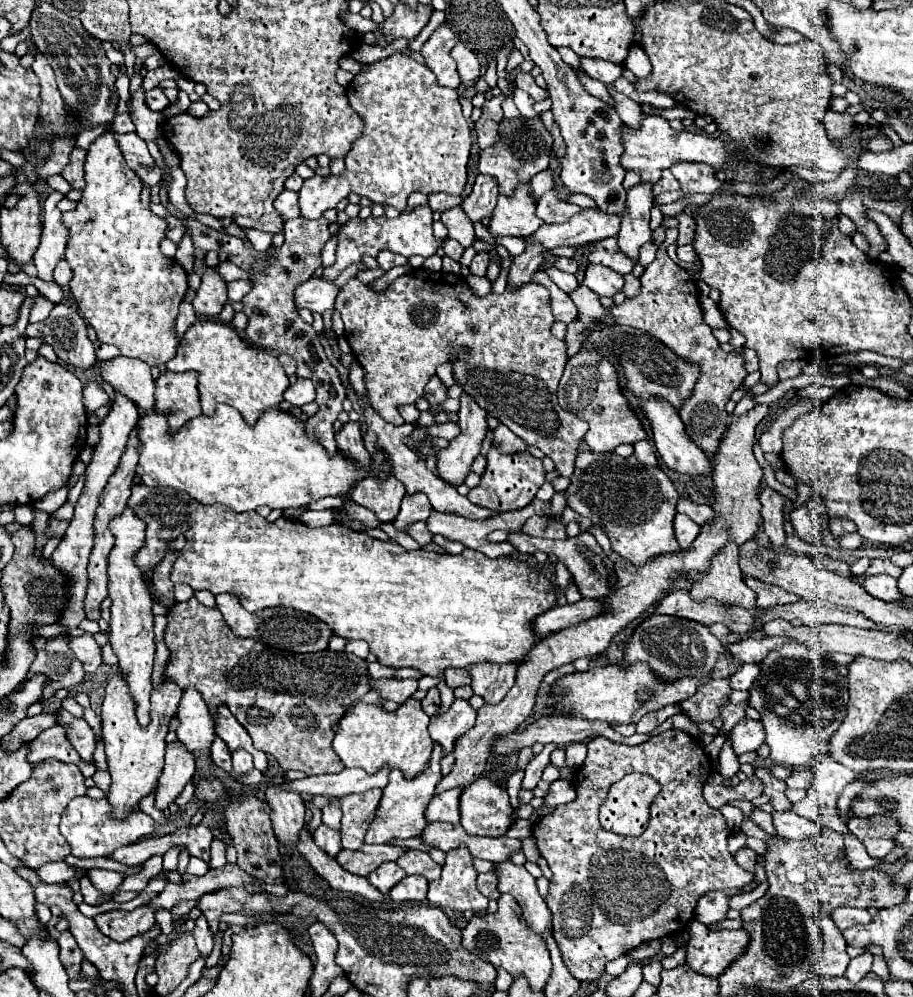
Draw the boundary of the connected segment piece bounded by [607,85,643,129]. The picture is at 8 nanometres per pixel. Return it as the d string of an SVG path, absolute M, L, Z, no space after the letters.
M607 85L607 89L615 97L615 109L617 109L619 117L625 121L625 125L631 127L631 129L639 129L641 127L641 119L643 119L643 113L641 113L639 103L635 103L633 99L617 93L611 85Z

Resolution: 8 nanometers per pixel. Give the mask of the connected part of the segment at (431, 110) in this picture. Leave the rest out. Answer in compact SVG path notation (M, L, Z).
M395 51L391 57L375 61L365 71L361 71L347 85L347 99L351 109L355 109L355 113L365 123L363 135L355 139L351 151L345 155L345 171L341 175L329 175L329 177L315 175L303 183L299 191L301 217L319 219L323 211L335 209L341 199L349 197L349 193L367 197L373 203L389 205L399 213L405 211L407 197L413 191L421 191L425 195L437 191L453 195L463 193L463 187L467 183L467 161L473 143L473 131L461 113L457 91L441 87L429 67L417 63L403 51Z

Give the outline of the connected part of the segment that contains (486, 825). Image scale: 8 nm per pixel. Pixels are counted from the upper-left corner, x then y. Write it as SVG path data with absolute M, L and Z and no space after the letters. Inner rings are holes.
M487 777L477 779L471 783L461 797L461 825L469 835L485 835L485 837L501 837L507 833L507 829L513 825L515 815L513 807L509 803L509 795L505 787L499 787L491 783Z

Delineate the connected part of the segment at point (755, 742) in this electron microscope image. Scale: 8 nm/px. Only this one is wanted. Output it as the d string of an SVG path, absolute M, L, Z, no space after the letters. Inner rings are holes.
M753 719L739 721L731 729L731 741L733 741L735 755L747 753L747 751L757 751L765 741L765 731L763 731L761 721L753 721Z

